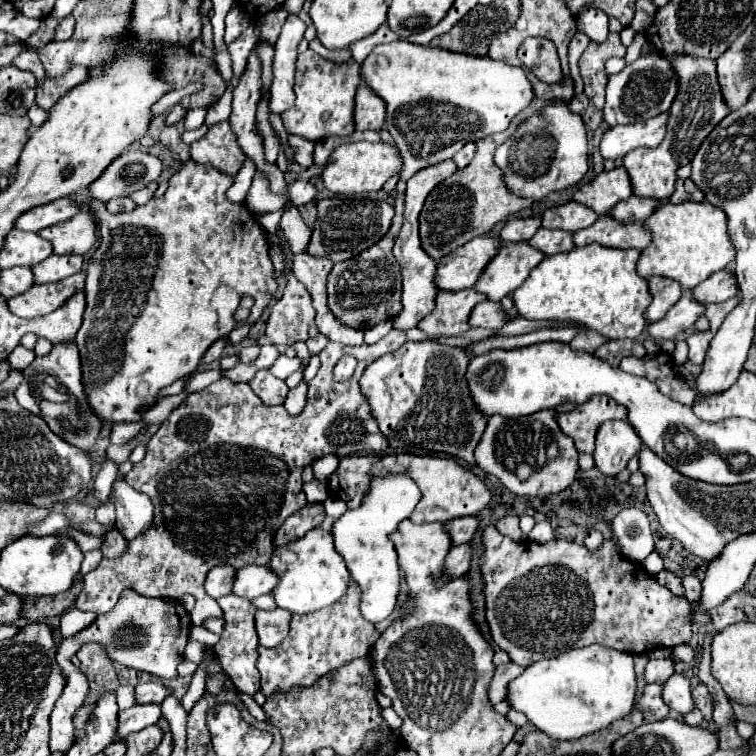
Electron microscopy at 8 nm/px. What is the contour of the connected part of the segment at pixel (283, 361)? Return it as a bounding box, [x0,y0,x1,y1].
[269,355,299,379]

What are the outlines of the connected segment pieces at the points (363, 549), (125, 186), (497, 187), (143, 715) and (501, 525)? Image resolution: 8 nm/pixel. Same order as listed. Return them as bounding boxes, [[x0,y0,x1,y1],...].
[[333,475,421,623],[89,149,163,203],[419,127,533,259],[117,705,161,737],[495,515,525,543]]

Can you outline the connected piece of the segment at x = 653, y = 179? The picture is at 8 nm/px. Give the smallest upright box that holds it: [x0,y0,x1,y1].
[623,55,731,199]

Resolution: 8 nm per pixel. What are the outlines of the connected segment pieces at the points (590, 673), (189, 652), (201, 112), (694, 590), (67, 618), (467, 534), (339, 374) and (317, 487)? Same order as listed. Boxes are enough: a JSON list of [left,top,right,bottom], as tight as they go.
[[509,645,637,739],[185,639,207,663],[183,109,207,131],[683,575,701,601],[59,609,97,639],[447,517,481,545],[333,355,357,383],[303,481,329,503]]

